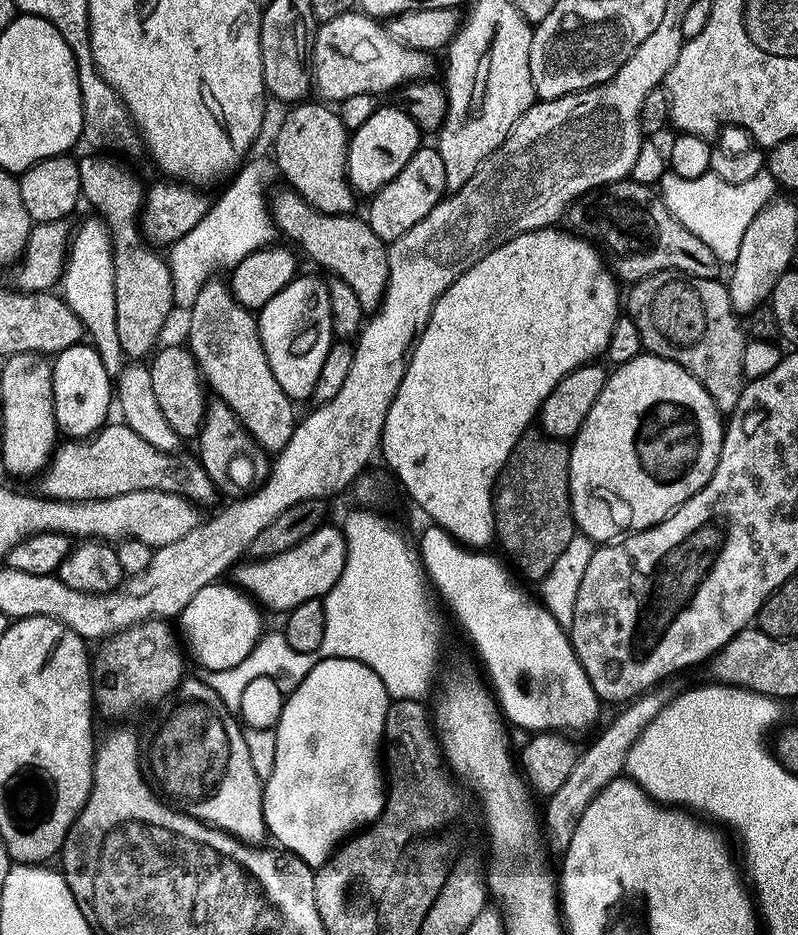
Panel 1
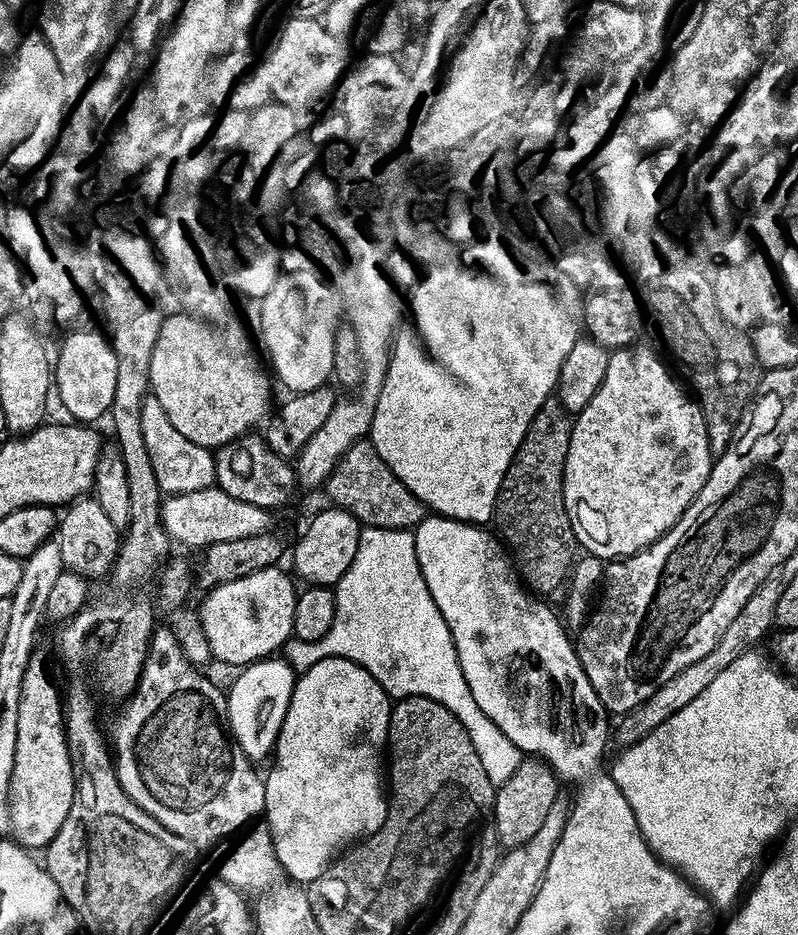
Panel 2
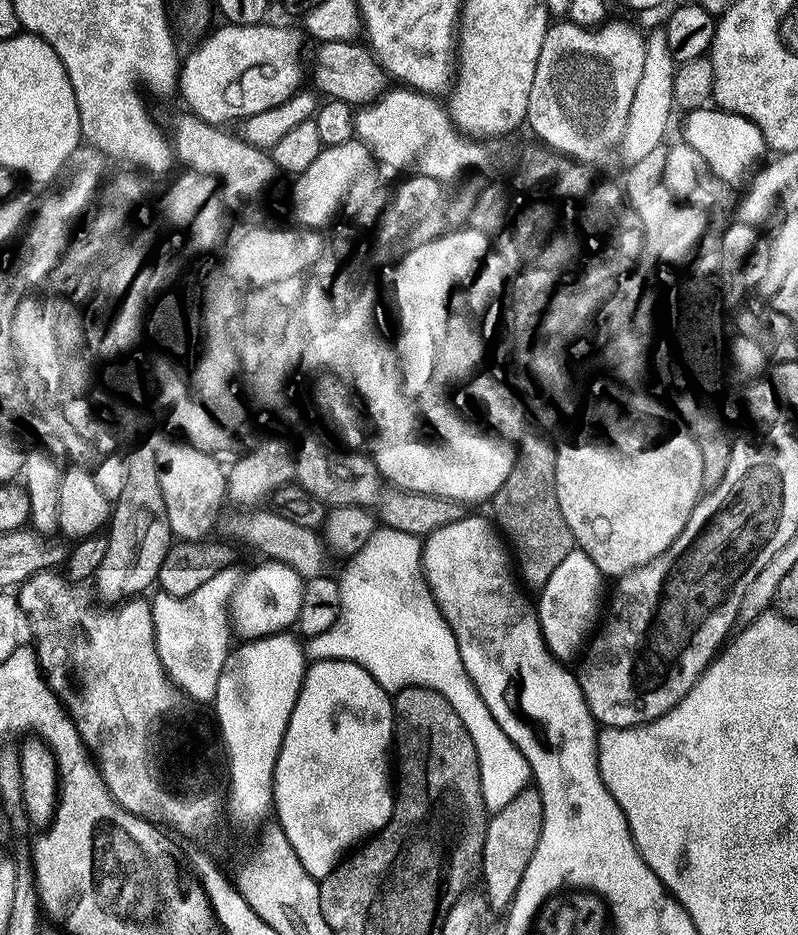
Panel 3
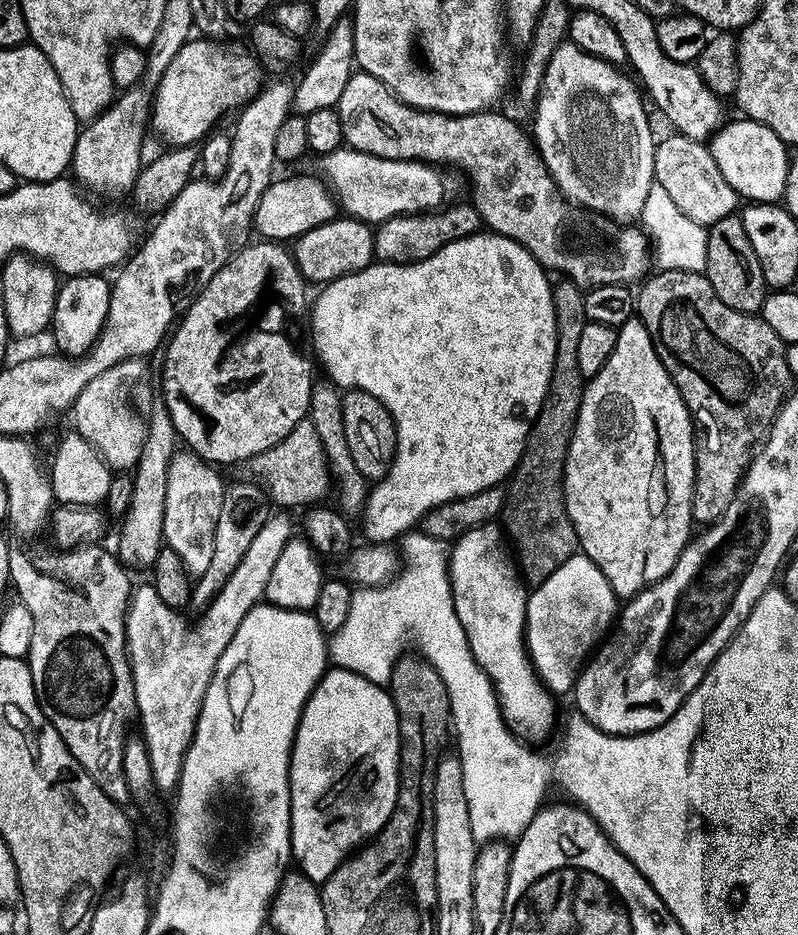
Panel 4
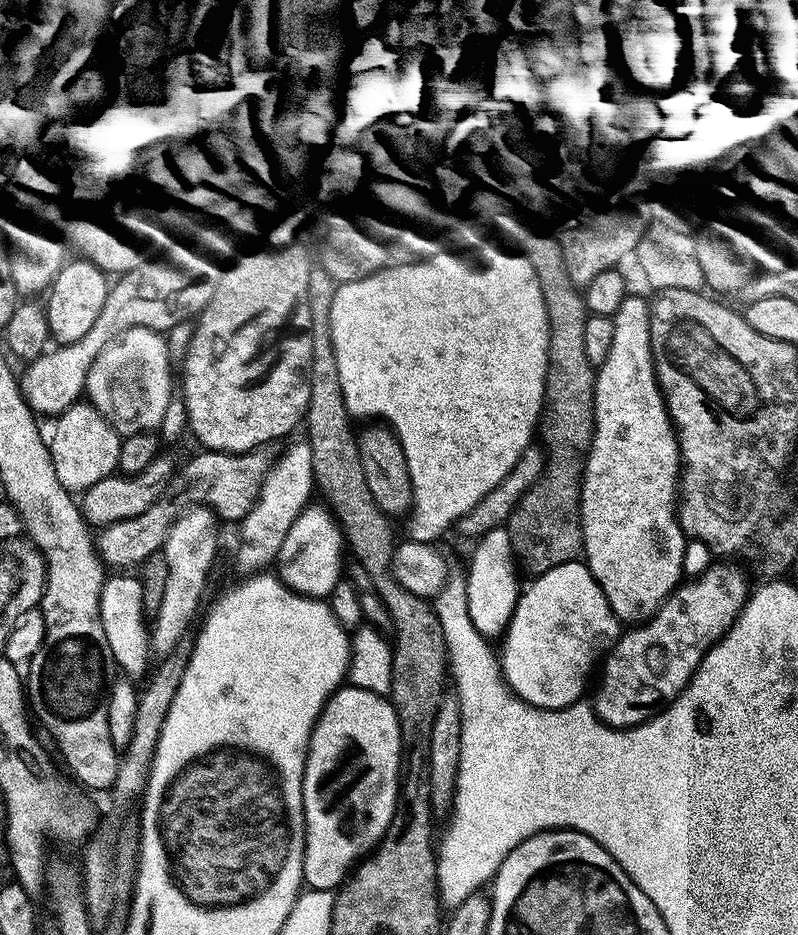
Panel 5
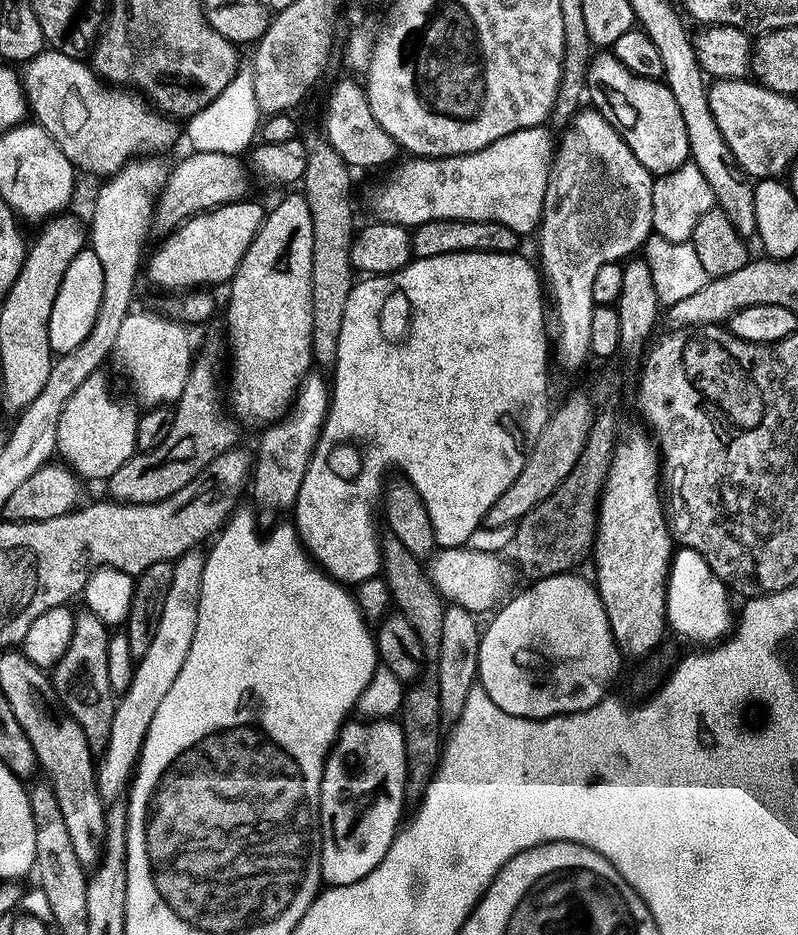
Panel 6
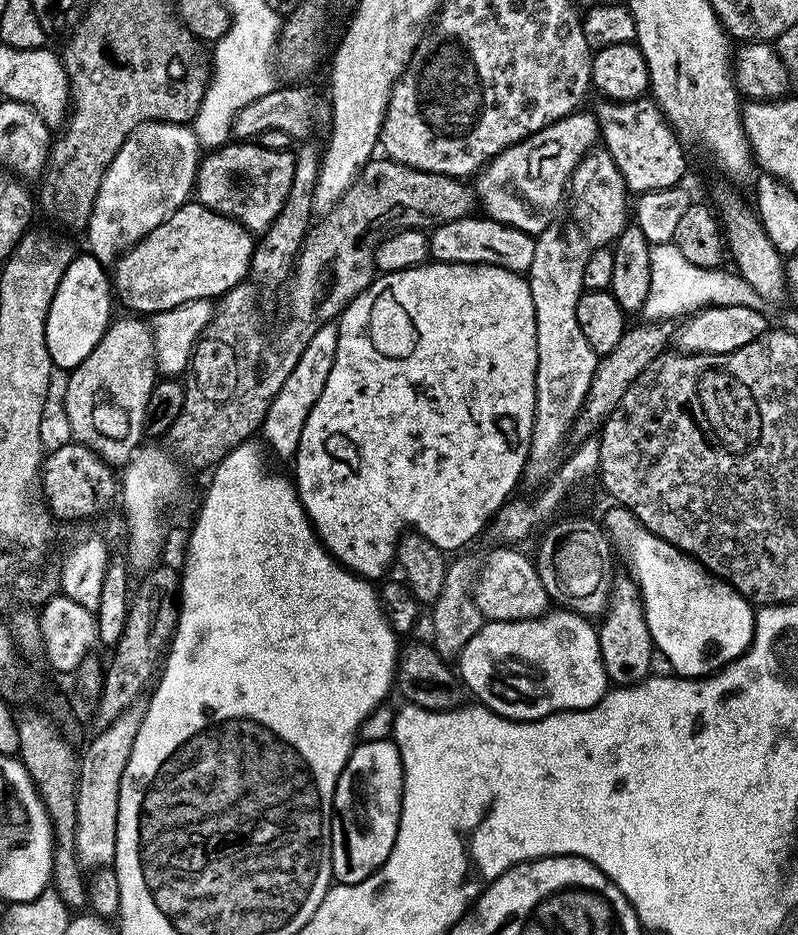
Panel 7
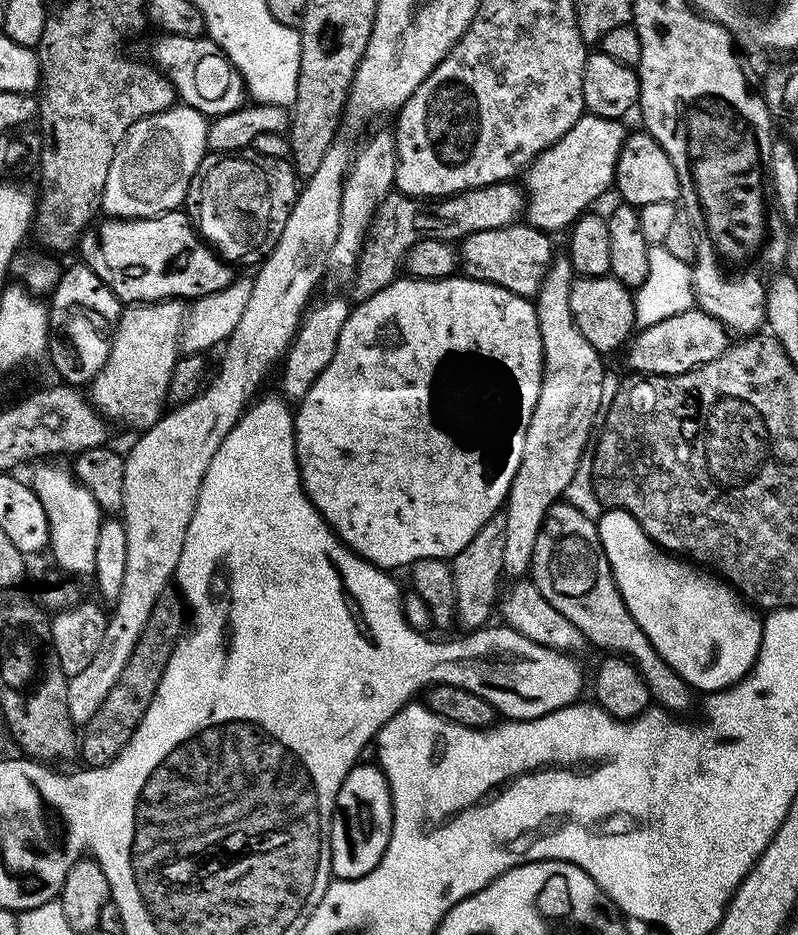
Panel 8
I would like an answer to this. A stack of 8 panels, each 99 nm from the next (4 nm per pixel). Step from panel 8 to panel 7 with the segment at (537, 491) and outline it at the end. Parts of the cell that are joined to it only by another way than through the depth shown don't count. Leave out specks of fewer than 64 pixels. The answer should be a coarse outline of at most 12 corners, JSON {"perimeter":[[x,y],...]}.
{"perimeter":[[608,149],[578,162],[526,273],[538,350],[526,482],[558,468],[599,356],[582,270],[629,222]]}

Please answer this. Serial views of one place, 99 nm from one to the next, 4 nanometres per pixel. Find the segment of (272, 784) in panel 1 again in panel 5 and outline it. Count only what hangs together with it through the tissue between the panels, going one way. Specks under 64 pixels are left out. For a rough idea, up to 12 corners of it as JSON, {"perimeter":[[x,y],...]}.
{"perimeter":[[337,688],[304,763],[304,883],[332,892],[400,798],[391,699]]}

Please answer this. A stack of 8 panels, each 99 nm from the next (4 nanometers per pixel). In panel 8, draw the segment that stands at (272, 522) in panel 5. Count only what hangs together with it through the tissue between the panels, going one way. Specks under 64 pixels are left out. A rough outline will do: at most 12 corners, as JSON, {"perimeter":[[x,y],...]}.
{"perimeter":[[350,304],[309,307],[285,352],[280,388],[298,402],[330,366]]}

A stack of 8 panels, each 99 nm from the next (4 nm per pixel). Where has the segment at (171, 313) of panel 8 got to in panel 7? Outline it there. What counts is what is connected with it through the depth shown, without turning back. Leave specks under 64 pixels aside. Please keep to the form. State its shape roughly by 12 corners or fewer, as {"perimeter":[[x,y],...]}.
{"perimeter":[[113,319],[66,378],[71,439],[127,464],[158,379],[149,321]]}

